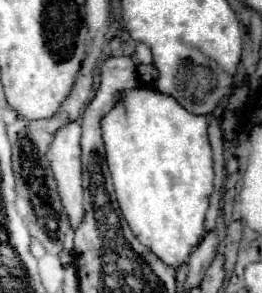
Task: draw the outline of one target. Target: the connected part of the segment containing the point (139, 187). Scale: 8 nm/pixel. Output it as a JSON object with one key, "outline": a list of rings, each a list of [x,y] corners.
{"outline":[[[137,85],[133,91],[125,91],[125,95],[117,99],[117,107],[101,119],[101,131],[115,195],[133,235],[163,263],[171,267],[185,263],[191,255],[191,247],[197,245],[203,233],[209,195],[213,191],[213,157],[207,139],[207,119],[185,111],[181,103],[157,91],[153,85]]]}

